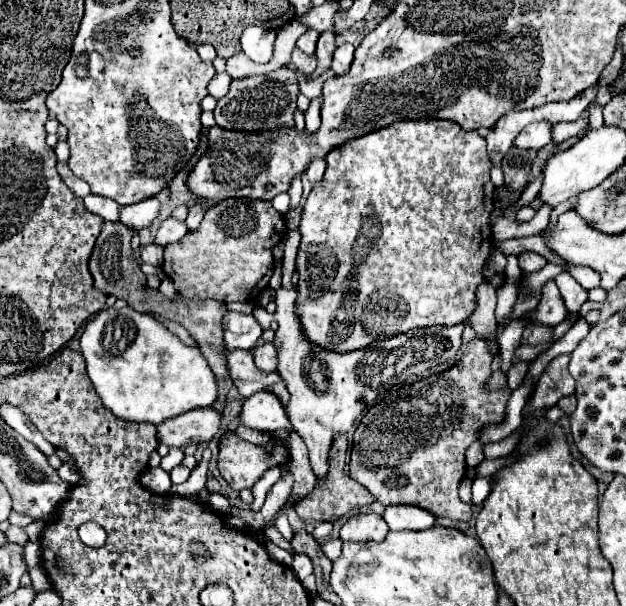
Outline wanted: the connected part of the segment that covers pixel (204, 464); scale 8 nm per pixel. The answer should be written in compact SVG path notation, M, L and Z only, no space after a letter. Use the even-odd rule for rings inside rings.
M204 456L204 458L200 460L200 464L192 470L190 478L188 478L184 484L178 484L178 486L174 484L174 486L170 488L170 494L178 494L178 496L190 498L192 494L200 492L200 490L206 486L206 472L208 472L208 456Z

